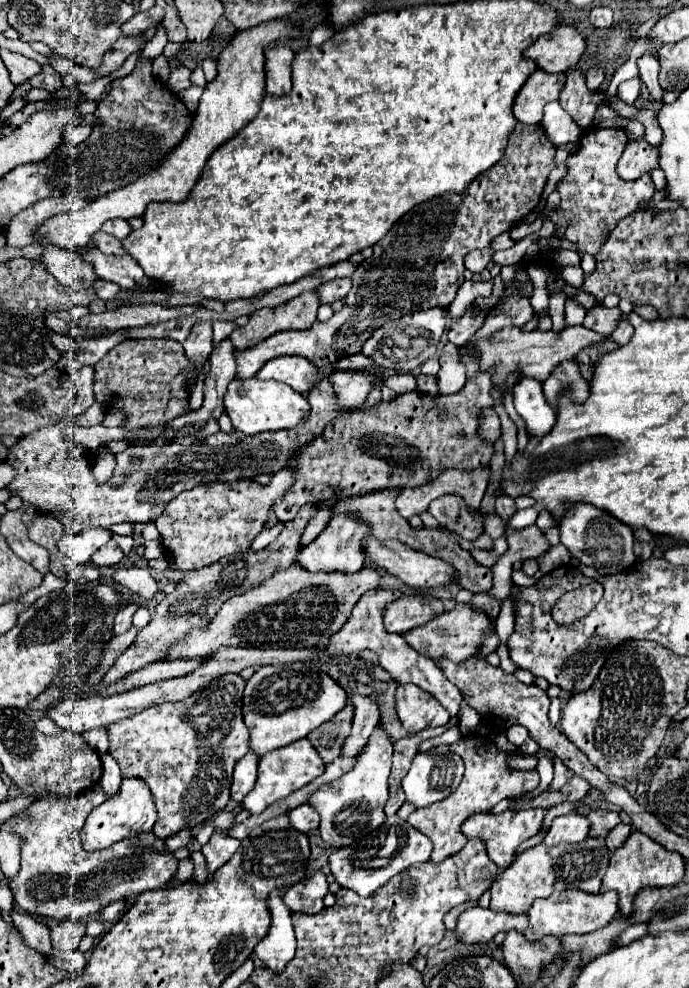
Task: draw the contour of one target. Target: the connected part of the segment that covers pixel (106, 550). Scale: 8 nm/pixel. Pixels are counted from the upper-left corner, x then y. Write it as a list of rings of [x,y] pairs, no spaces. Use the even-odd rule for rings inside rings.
[[[111,540],[111,542],[107,542],[103,548],[99,548],[99,550],[93,554],[91,562],[97,564],[97,566],[105,566],[105,568],[109,568],[109,566],[119,564],[119,562],[123,560],[123,556],[125,556],[125,554],[123,554],[121,548],[117,546],[117,542]]]

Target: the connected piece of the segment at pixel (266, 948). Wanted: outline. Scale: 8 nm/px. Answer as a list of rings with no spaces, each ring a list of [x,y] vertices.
[[[279,890],[271,892],[269,910],[273,924],[265,940],[255,946],[255,954],[269,970],[283,970],[295,956],[295,934],[291,926],[291,910],[283,904]]]

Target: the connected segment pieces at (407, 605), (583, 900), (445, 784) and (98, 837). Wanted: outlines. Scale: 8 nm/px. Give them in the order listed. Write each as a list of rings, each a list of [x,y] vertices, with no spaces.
[[[407,594],[407,596],[401,596],[399,600],[395,600],[393,604],[389,604],[389,608],[385,608],[383,622],[385,622],[387,632],[405,634],[407,630],[427,624],[441,612],[443,612],[441,600],[439,600],[439,608],[437,608],[437,600],[433,600],[431,596]]]
[[[581,890],[553,892],[549,898],[537,898],[533,902],[533,906],[529,908],[529,926],[523,934],[529,942],[537,942],[547,934],[553,934],[557,938],[565,934],[587,934],[607,926],[617,912],[619,912],[617,892],[605,892],[605,894],[587,894]]]
[[[441,744],[427,752],[419,752],[415,756],[411,770],[403,778],[403,792],[405,792],[409,804],[413,804],[417,808],[425,808],[429,804],[441,802],[449,794],[453,794],[453,790],[461,782],[461,776],[463,776],[463,760],[457,754],[453,754],[445,744]]]
[[[123,778],[119,792],[109,800],[105,800],[101,806],[93,808],[93,812],[85,820],[85,826],[81,830],[81,842],[85,850],[101,850],[141,830],[151,830],[155,822],[157,822],[157,810],[149,786],[137,778]]]

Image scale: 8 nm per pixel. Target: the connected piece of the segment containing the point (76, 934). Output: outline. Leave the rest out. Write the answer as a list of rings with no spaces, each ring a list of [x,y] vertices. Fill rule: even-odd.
[[[65,920],[51,928],[51,942],[53,948],[59,952],[77,950],[83,936],[85,936],[85,924],[77,920]]]

